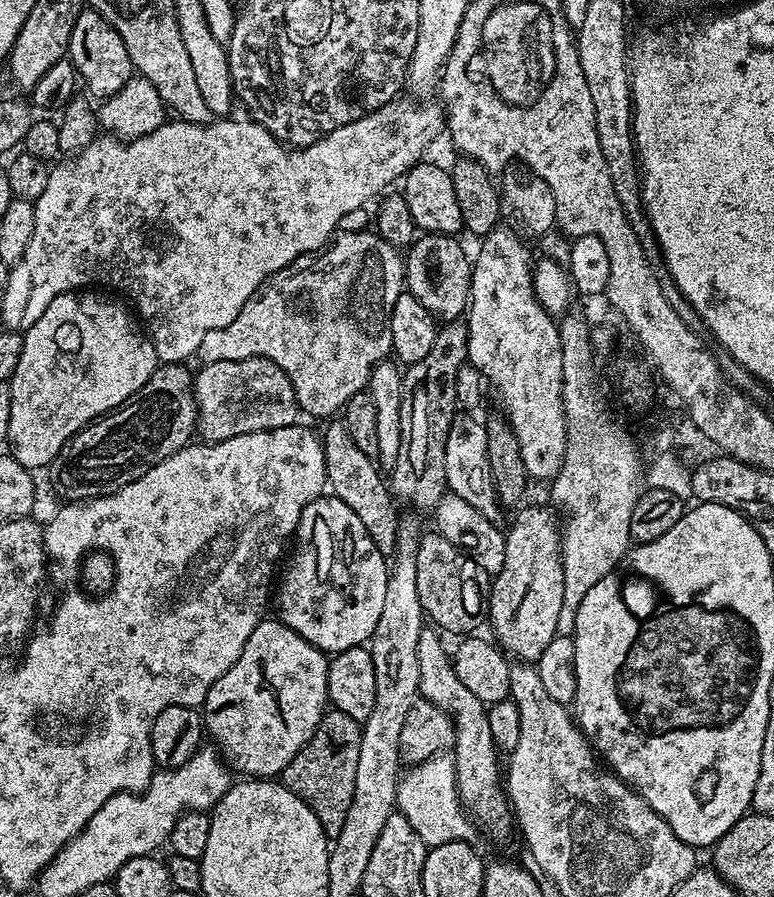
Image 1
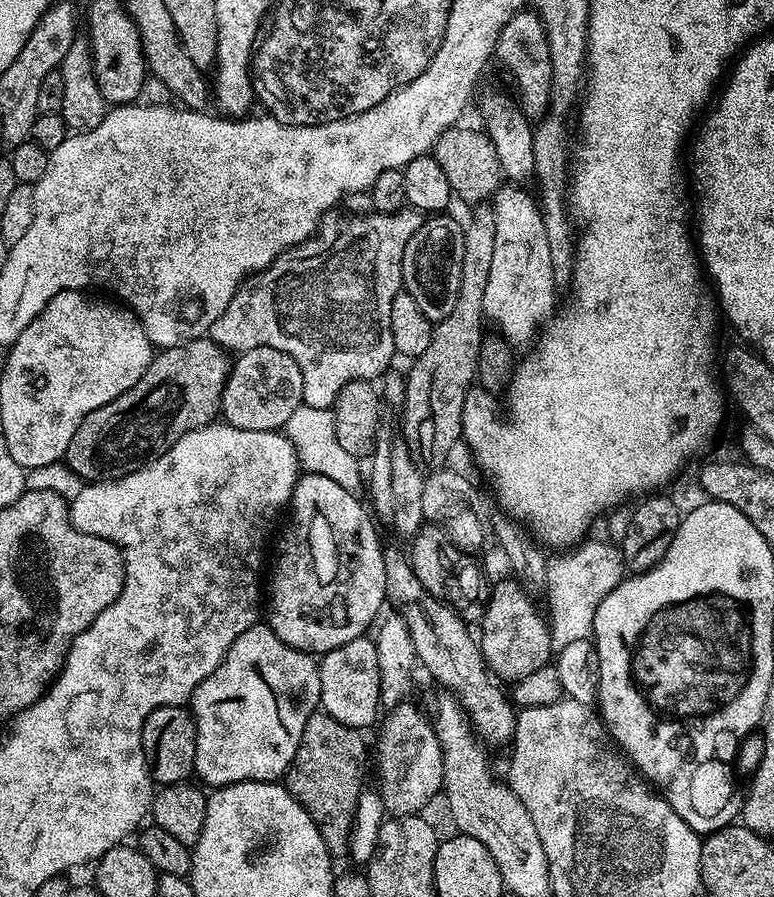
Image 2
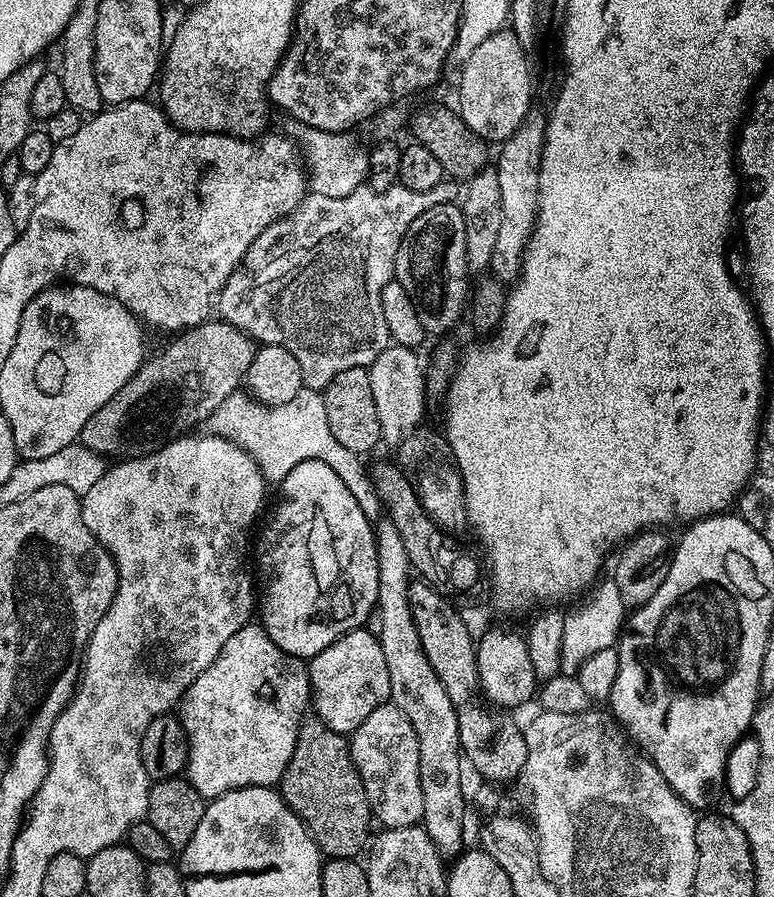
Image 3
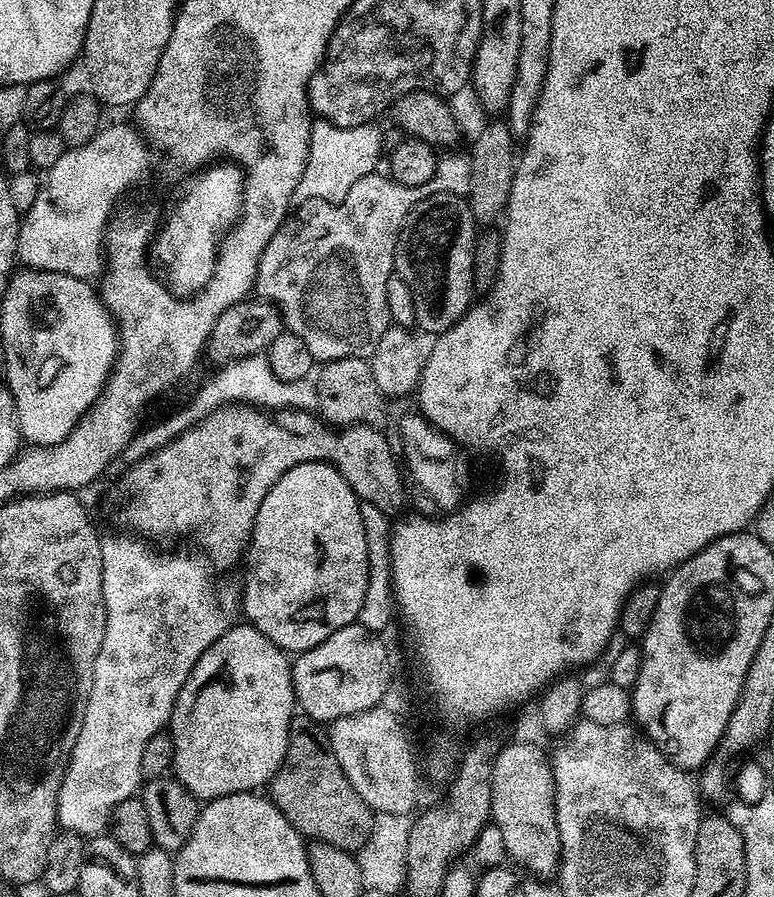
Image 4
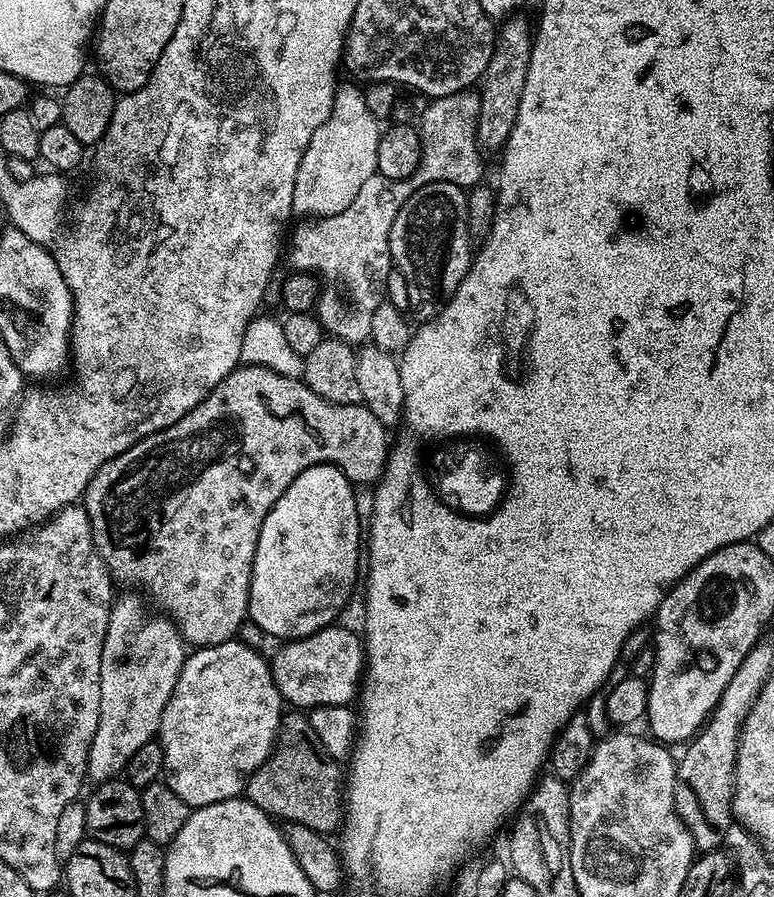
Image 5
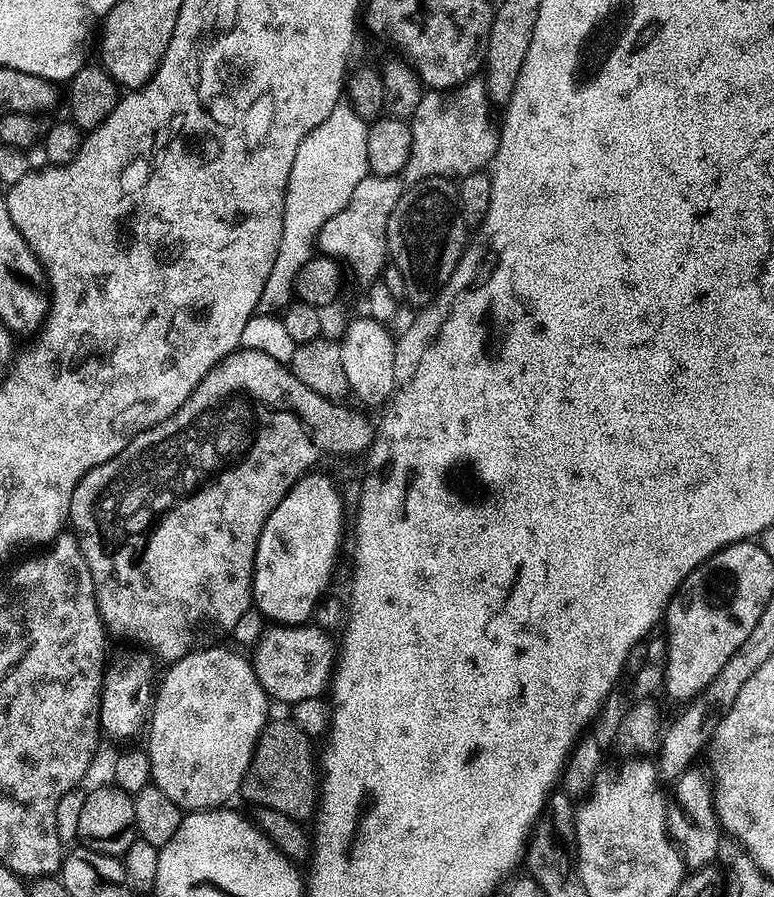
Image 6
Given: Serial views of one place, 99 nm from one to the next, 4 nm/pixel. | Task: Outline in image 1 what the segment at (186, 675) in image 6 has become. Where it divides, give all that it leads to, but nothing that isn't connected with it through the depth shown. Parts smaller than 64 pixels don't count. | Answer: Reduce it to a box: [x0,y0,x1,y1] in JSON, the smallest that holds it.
[202,618,330,778]

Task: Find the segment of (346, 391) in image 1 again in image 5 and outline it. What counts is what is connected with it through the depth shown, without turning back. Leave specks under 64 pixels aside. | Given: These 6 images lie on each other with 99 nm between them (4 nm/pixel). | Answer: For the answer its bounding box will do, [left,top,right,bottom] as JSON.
[286,90,485,346]

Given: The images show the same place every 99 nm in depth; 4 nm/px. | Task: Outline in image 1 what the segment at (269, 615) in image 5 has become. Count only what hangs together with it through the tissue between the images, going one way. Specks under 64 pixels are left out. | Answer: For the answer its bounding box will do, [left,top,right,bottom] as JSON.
[278,494,390,654]

